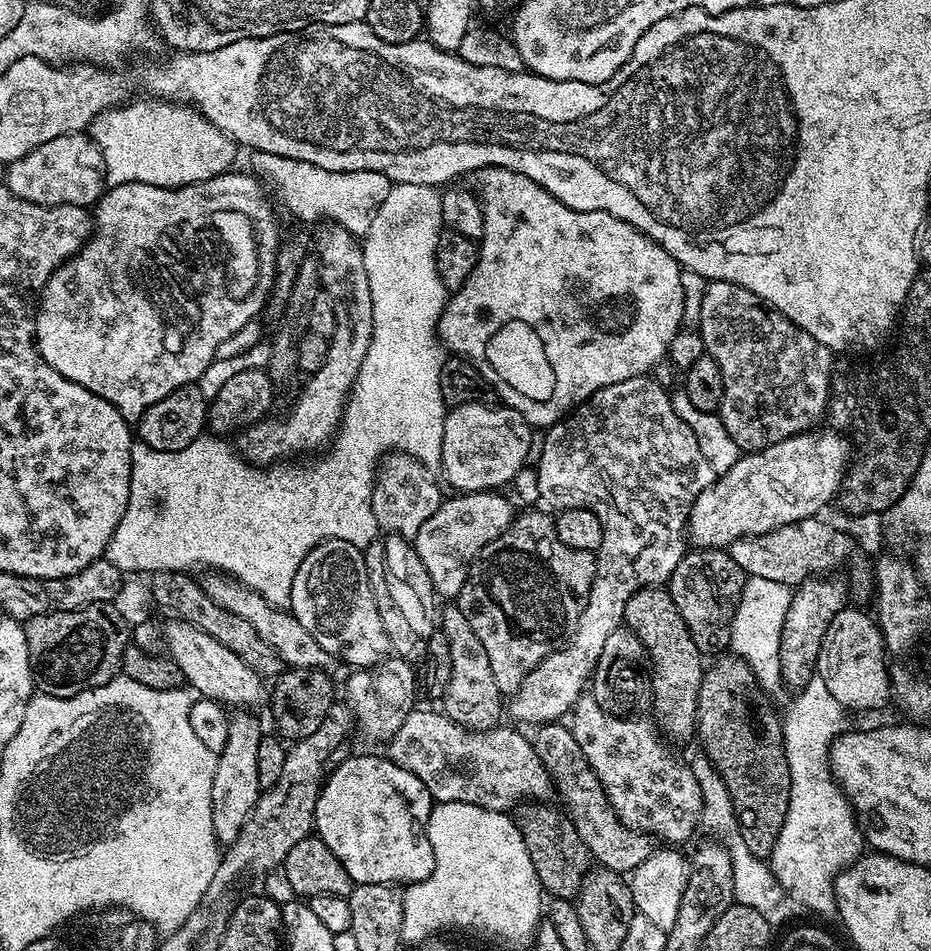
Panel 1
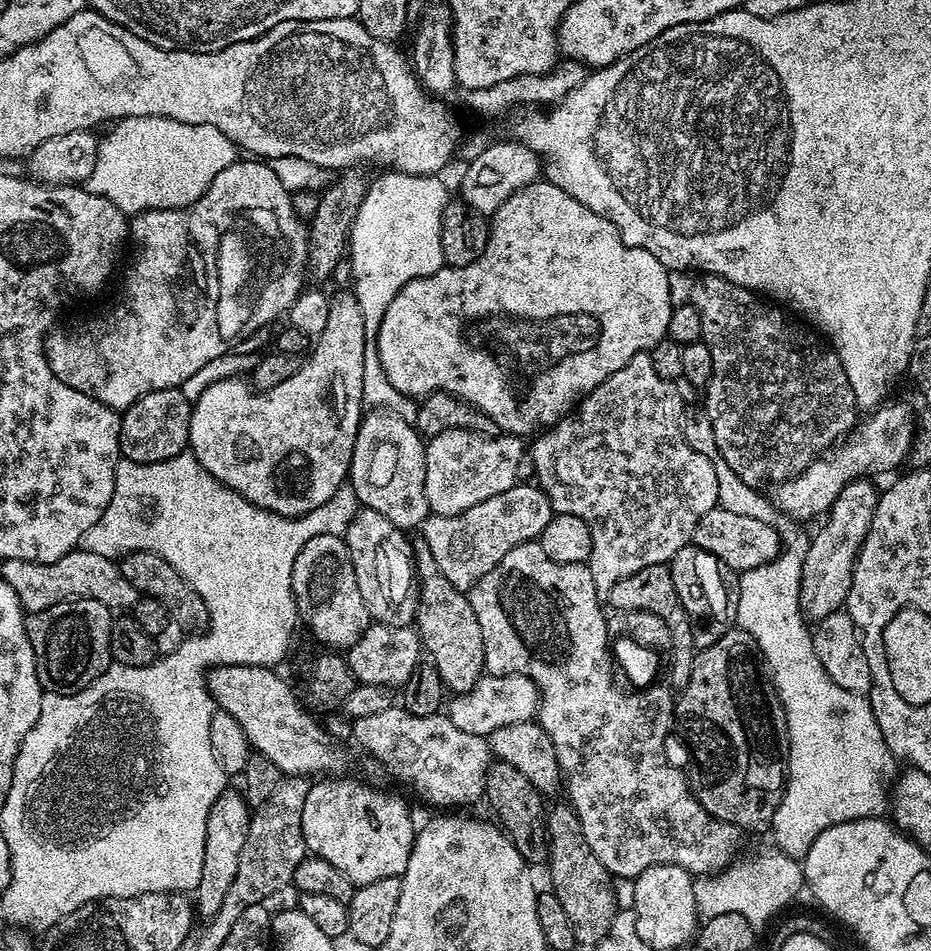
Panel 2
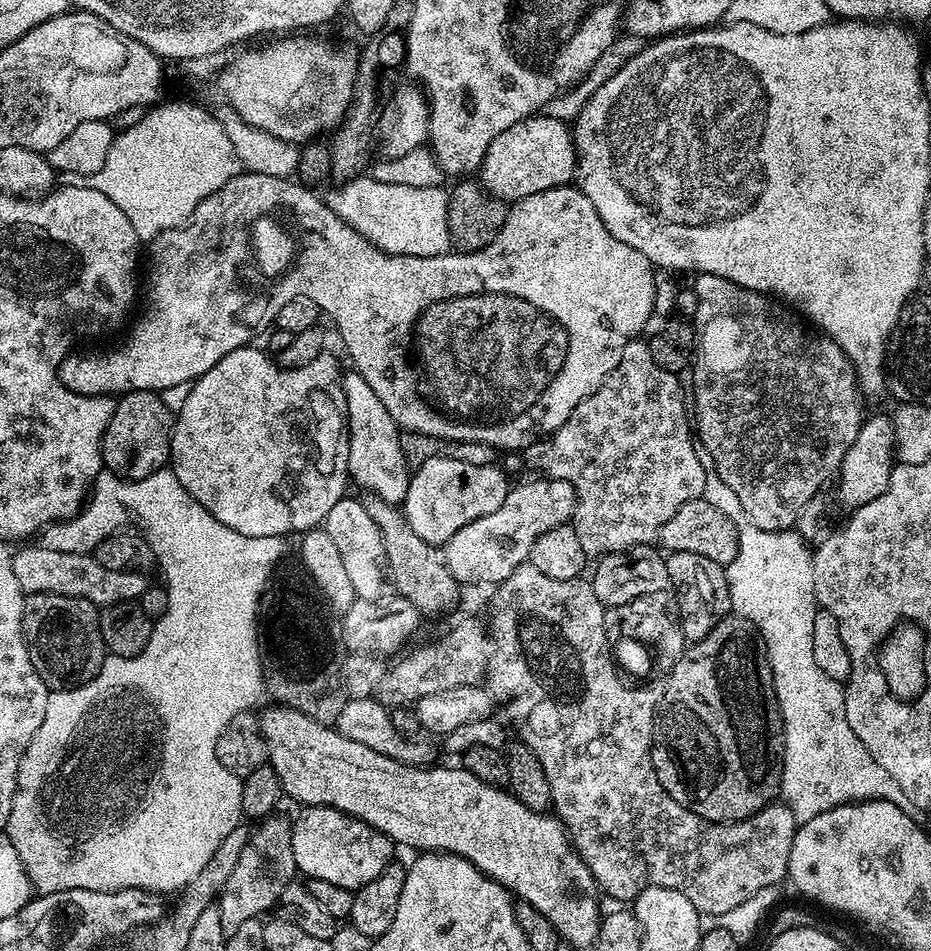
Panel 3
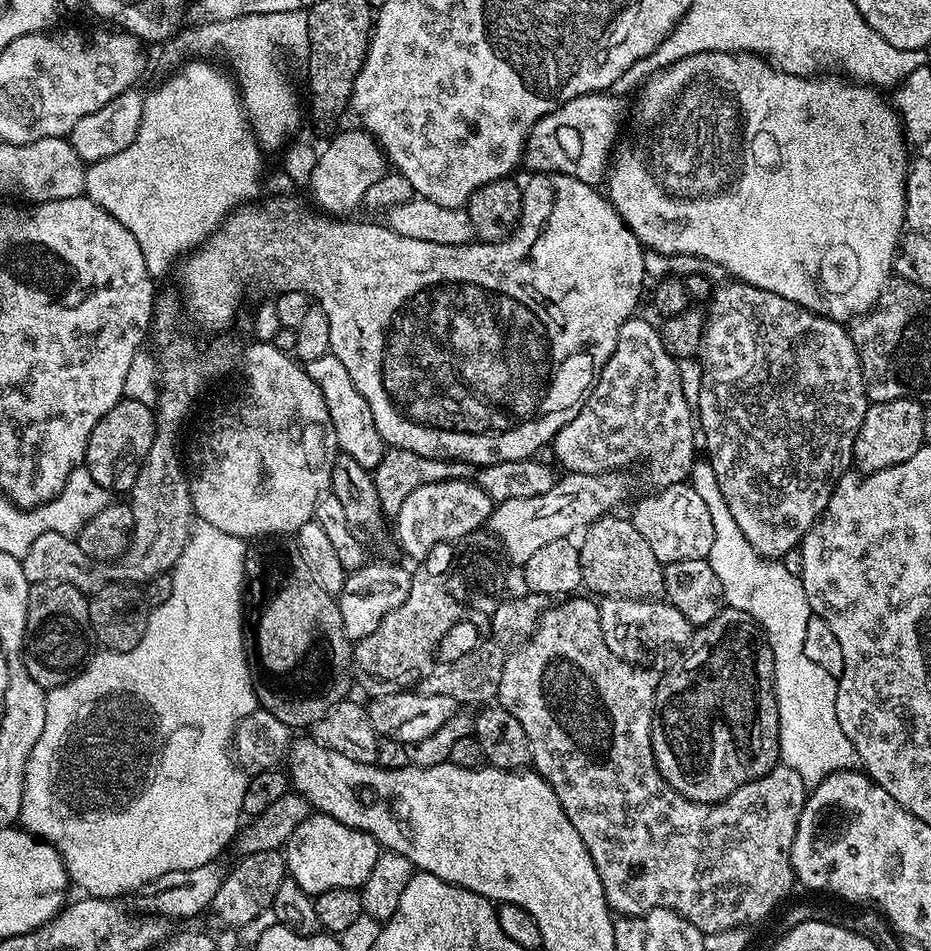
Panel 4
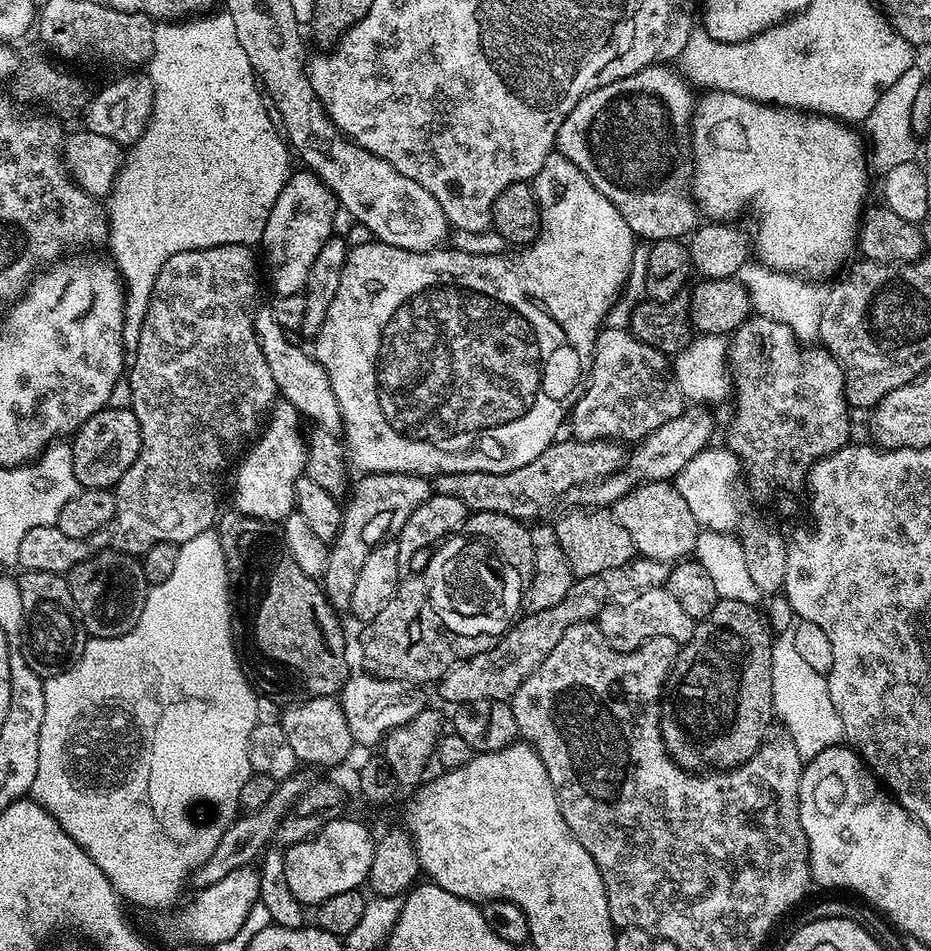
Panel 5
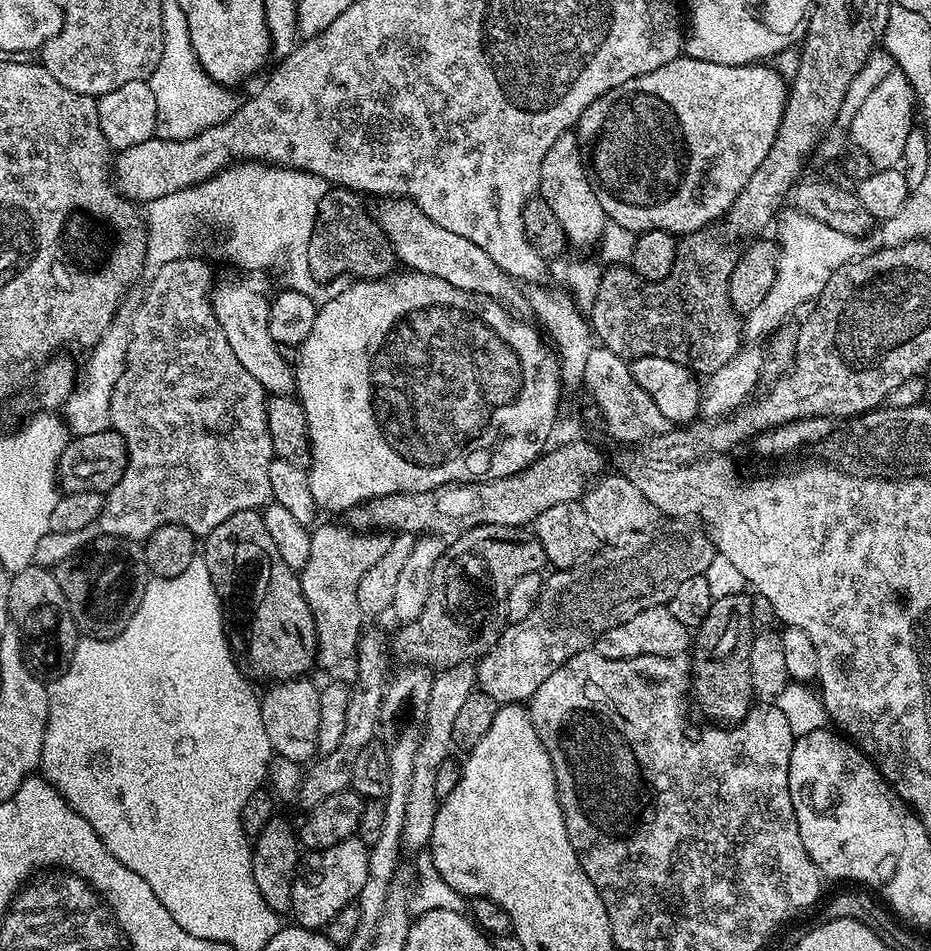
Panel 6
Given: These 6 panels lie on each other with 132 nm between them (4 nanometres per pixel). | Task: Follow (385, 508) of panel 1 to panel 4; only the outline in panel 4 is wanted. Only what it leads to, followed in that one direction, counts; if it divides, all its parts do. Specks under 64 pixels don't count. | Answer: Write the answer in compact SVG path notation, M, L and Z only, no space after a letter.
M331 354L322 358L314 358L314 362L306 365L308 377L322 390L322 398L326 402L326 410L330 412L330 422L334 426L336 447L343 455L354 458L358 466L375 470L378 462L382 462L386 451L384 439L378 434L378 426L374 426L374 414L370 414L370 406L366 406L366 398L358 394L350 374L346 374L346 366L338 362Z

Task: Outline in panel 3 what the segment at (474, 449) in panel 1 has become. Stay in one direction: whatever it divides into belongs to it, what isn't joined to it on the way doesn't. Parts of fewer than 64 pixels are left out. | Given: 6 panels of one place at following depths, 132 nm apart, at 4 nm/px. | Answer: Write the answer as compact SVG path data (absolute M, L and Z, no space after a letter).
M430 458L415 465L409 475L402 511L406 522L410 522L410 530L422 542L443 546L462 526L474 522L474 518L494 514L506 502L509 487L507 474L496 464L474 466L470 462L458 462L458 458Z

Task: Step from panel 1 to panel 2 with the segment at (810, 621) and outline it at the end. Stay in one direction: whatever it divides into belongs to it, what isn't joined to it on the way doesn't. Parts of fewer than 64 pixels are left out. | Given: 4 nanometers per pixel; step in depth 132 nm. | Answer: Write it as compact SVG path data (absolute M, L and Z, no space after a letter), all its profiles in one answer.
M868 478L851 480L838 498L834 498L831 508L823 517L824 529L816 532L803 549L802 582L800 583L800 609L809 621L826 618L826 614L841 611L848 603L852 571L862 542L874 522L874 510L880 501L878 488Z

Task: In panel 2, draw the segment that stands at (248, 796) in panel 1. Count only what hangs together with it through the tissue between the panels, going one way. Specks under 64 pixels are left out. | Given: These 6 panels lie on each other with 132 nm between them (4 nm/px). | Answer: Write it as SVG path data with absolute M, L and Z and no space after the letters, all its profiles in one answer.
M225 790L214 802L206 824L202 874L198 878L198 886L194 889L194 912L197 917L207 918L218 914L218 910L222 906L222 898L226 898L226 890L230 890L230 886L234 882L234 874L238 874L242 846L246 846L248 837L249 819L250 809L244 800L243 791Z

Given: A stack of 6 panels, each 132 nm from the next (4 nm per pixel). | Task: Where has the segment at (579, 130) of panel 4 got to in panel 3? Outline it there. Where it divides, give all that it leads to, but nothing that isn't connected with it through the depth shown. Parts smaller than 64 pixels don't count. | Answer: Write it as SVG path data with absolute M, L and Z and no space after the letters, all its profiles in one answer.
M537 114L535 116L528 116L522 122L514 122L514 126L509 126L508 129L502 130L502 134L498 134L498 138L494 138L494 142L490 142L490 146L486 146L486 154L484 161L480 163L478 169L479 183L484 185L484 188L492 196L505 202L515 202L526 198L530 194L538 194L538 190L550 190L551 188L562 188L573 183L576 174L576 141L572 138L572 128L569 125L564 125L562 121L556 116L544 116L548 114Z

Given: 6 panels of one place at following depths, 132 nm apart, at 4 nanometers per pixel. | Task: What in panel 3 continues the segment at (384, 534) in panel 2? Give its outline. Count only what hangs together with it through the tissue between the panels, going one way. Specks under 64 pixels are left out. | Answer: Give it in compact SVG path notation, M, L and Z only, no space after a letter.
M344 495L338 502L334 502L334 507L330 509L330 514L326 514L322 527L334 541L334 547L342 557L342 563L346 565L346 574L354 586L357 597L362 600L385 599L390 592L390 581L382 534L378 526L374 526L374 518L366 514L363 503L359 499L351 500L351 495Z

